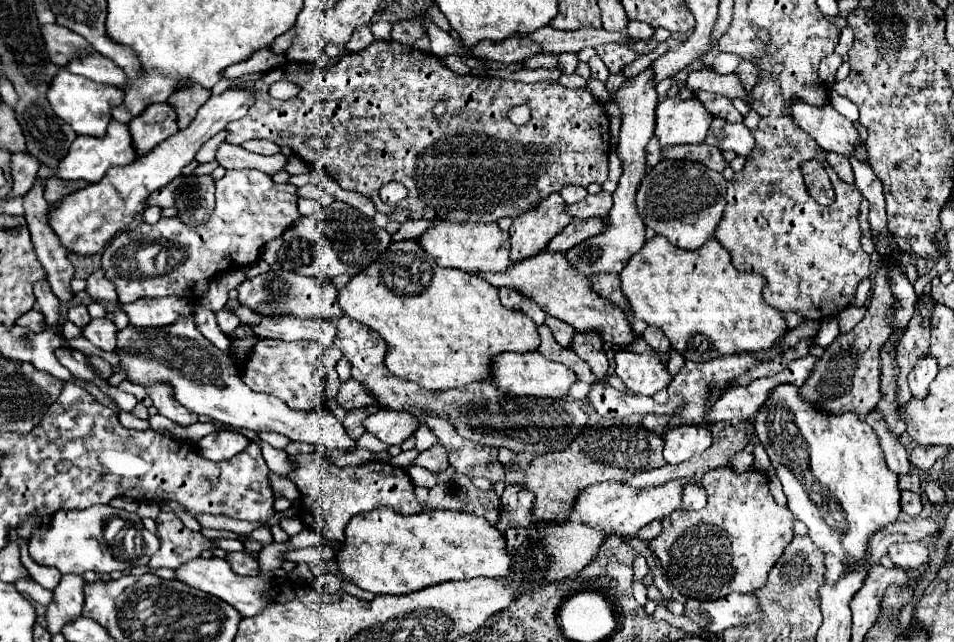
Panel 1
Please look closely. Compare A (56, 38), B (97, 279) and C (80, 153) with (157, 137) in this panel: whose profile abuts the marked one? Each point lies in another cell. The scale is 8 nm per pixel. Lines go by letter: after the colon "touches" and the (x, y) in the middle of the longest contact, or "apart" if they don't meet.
A: apart
B: apart
C: touches (131, 141)

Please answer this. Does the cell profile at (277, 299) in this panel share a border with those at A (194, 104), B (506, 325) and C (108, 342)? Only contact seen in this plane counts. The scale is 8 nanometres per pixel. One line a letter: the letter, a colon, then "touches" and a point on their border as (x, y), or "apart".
A: apart
B: touches (338, 304)
C: apart

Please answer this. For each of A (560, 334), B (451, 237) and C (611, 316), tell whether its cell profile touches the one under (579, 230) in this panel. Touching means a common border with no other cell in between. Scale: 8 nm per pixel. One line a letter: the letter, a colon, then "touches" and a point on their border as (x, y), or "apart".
A: apart
B: apart
C: touches (553, 251)

